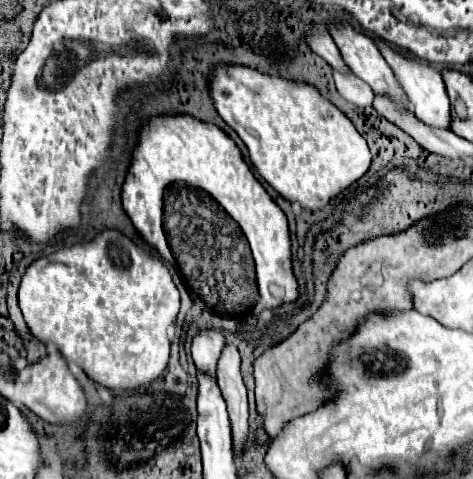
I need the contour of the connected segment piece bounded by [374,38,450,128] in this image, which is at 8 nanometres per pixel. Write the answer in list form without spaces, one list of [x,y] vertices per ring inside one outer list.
[[[374,38],[374,42],[376,42],[378,50],[382,52],[382,56],[386,58],[388,66],[392,68],[396,80],[404,88],[404,92],[408,96],[408,102],[410,102],[410,106],[414,110],[414,114],[422,122],[426,122],[426,124],[432,124],[432,126],[438,126],[438,128],[450,128],[450,100],[448,100],[448,94],[446,94],[446,88],[444,88],[444,82],[442,82],[440,72],[436,68],[432,68],[430,64],[412,58],[410,54],[396,52],[384,40]]]

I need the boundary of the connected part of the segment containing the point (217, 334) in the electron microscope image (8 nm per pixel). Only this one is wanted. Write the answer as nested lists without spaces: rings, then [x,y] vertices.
[[[206,328],[206,330],[198,330],[192,338],[192,346],[190,346],[190,352],[192,352],[192,358],[194,358],[194,364],[208,372],[208,374],[214,374],[216,370],[216,360],[220,356],[224,348],[224,336],[220,330],[216,328]]]

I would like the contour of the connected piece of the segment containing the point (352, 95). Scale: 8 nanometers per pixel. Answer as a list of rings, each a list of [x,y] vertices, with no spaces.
[[[332,68],[332,72],[334,72],[336,88],[338,88],[338,92],[342,94],[344,100],[348,100],[348,102],[352,102],[356,106],[370,106],[372,104],[374,92],[366,82],[362,82],[354,74],[344,74],[344,72],[338,72],[334,68]]]

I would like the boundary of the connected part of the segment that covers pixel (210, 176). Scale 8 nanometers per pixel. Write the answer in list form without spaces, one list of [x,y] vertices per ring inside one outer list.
[[[162,114],[142,122],[138,146],[132,152],[132,162],[122,184],[122,206],[142,238],[156,248],[164,260],[172,260],[174,256],[168,252],[168,242],[160,228],[160,212],[164,212],[160,200],[164,200],[164,188],[168,188],[172,180],[184,180],[186,184],[204,188],[204,192],[212,192],[212,196],[224,204],[228,216],[244,228],[244,236],[248,236],[256,260],[256,284],[260,288],[260,300],[256,304],[260,304],[260,308],[276,308],[298,298],[298,282],[292,272],[288,220],[252,174],[236,142],[222,128],[188,114]]]

